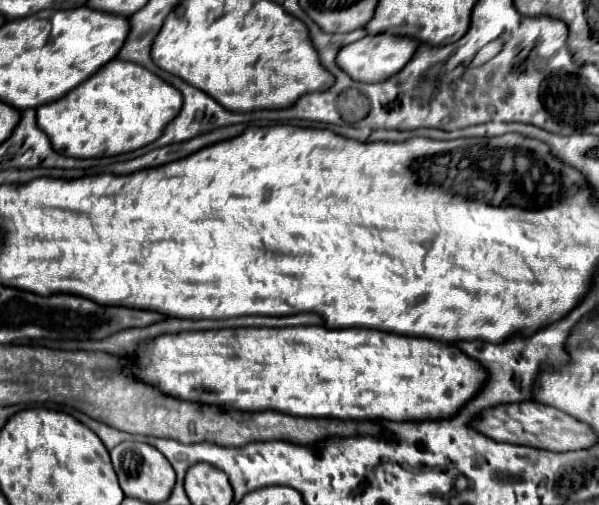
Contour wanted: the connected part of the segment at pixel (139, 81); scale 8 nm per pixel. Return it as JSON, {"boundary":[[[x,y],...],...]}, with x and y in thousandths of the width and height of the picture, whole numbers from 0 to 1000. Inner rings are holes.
{"boundary":[[[185,119],[105,194],[62,214],[62,250],[78,265],[92,301],[122,313],[165,313],[219,301],[252,285],[272,246],[302,214],[299,182],[239,131]]]}

